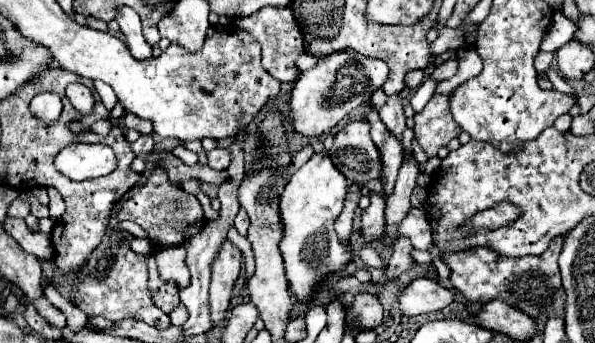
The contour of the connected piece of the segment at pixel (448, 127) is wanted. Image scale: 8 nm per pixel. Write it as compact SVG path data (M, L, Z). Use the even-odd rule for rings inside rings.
M434 94L426 108L414 116L414 136L428 156L436 156L438 148L446 146L452 138L460 136L458 126L448 108L448 98Z

